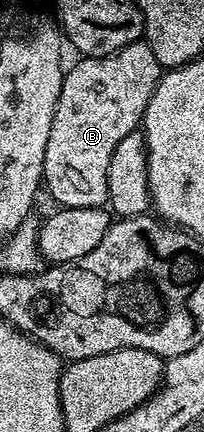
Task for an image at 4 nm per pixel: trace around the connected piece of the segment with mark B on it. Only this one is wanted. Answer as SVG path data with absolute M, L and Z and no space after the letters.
M144 41L132 43L98 59L81 57L78 60L73 68L70 66L66 70L59 101L55 105L51 137L47 137L47 153L43 161L43 187L61 207L105 207L109 202L107 165L111 165L111 153L115 153L115 145L119 145L127 133L142 126L147 101L151 101L151 93L155 93L163 68L159 61L155 61L155 53L151 53Z

